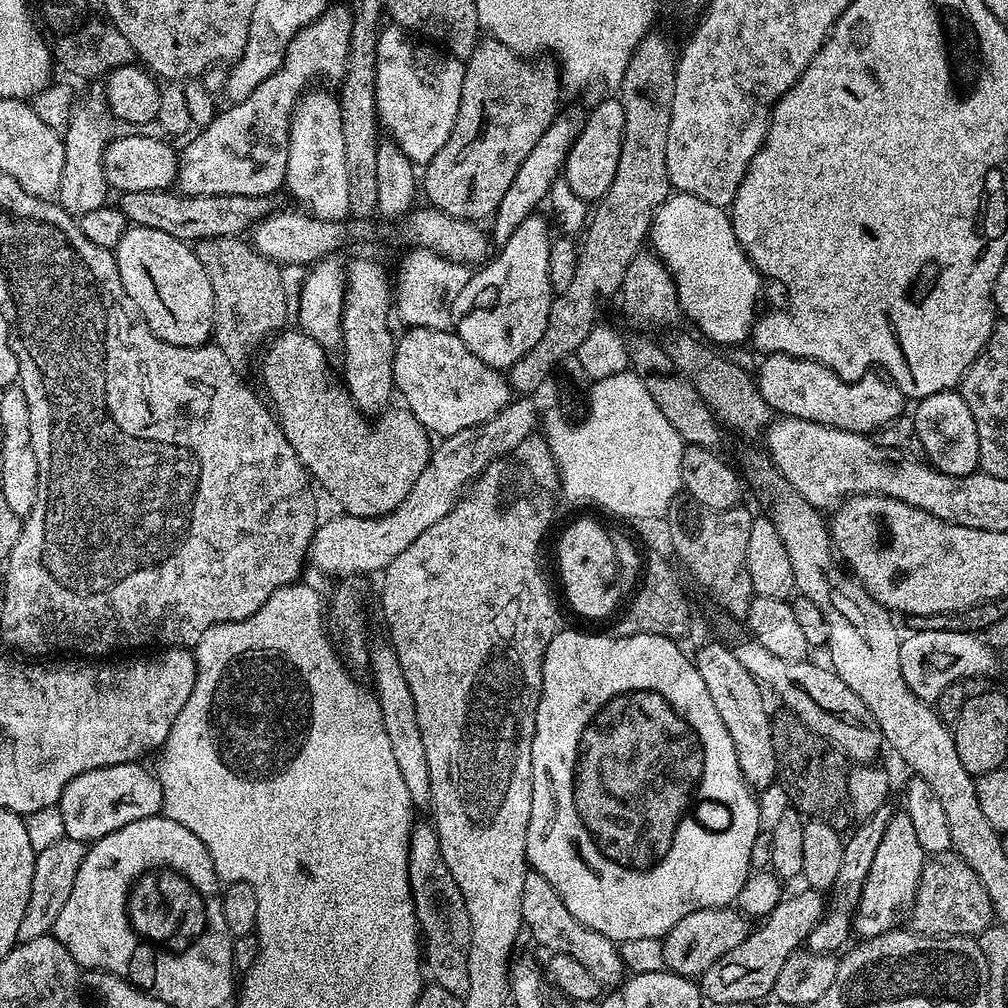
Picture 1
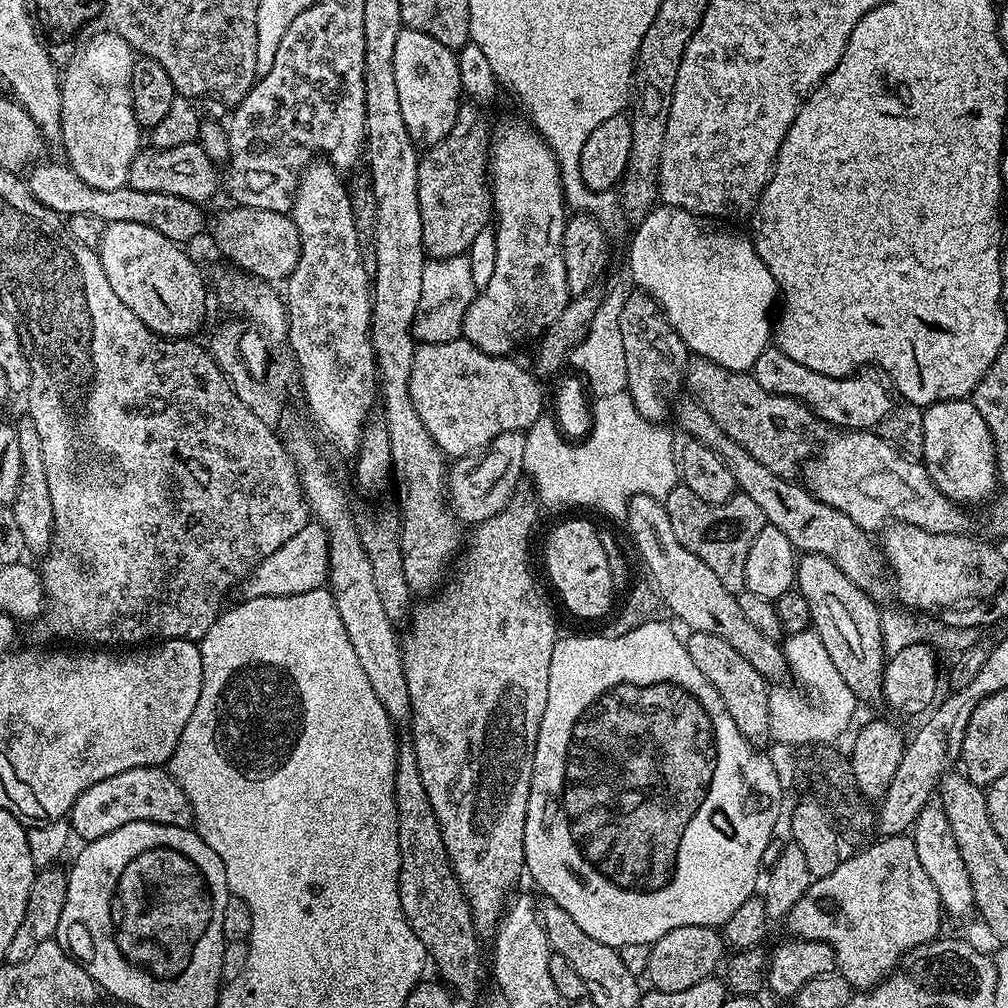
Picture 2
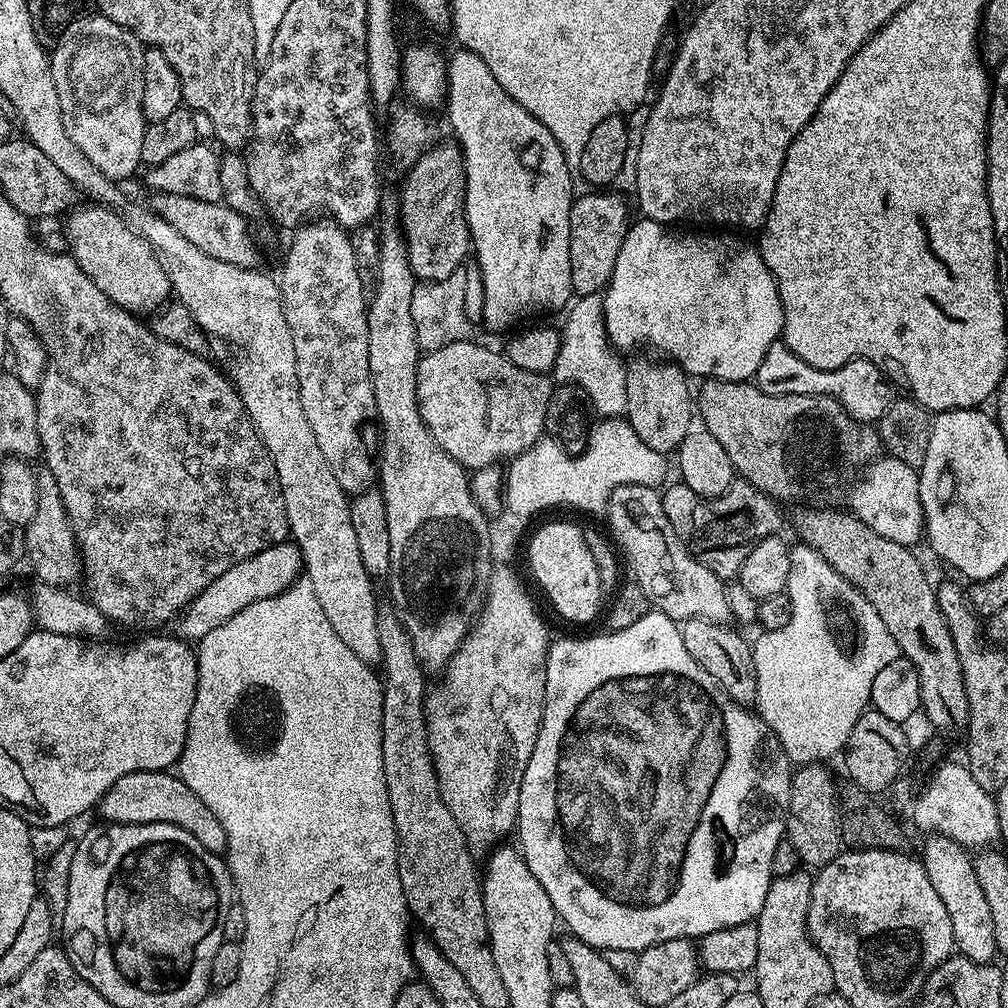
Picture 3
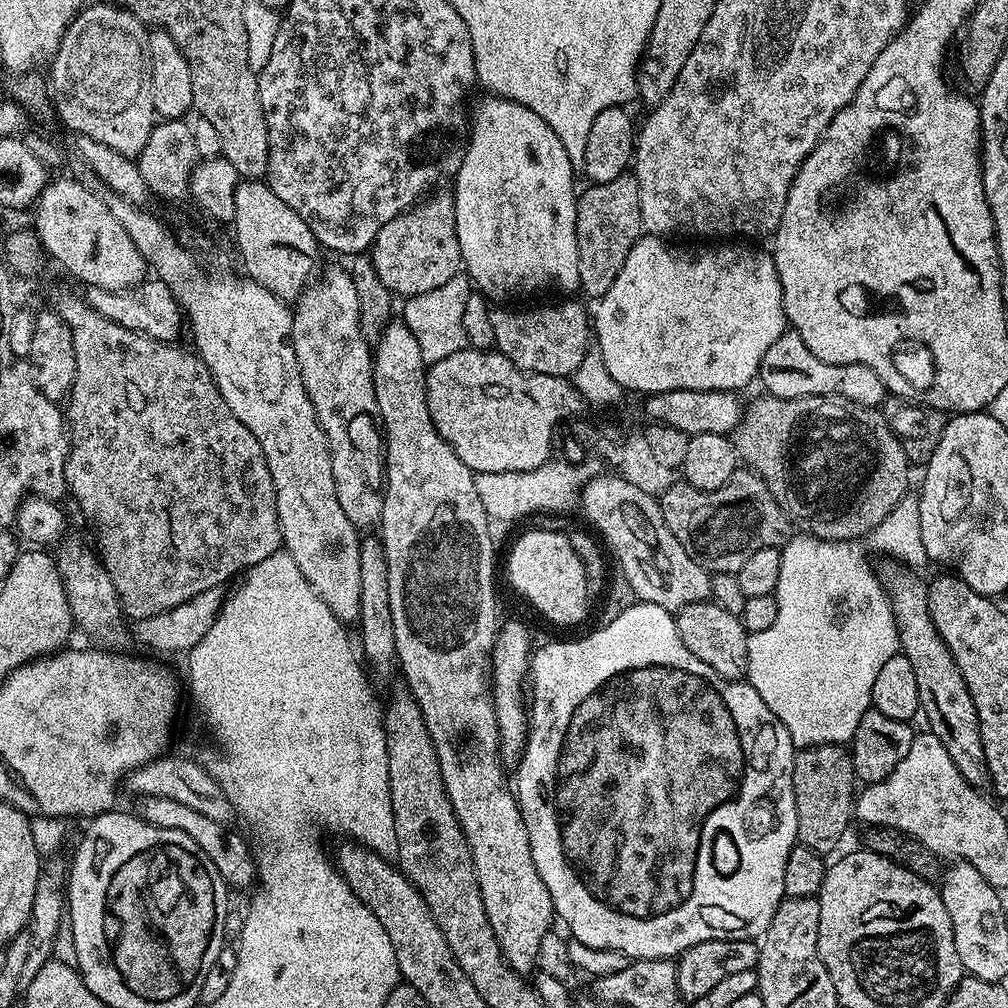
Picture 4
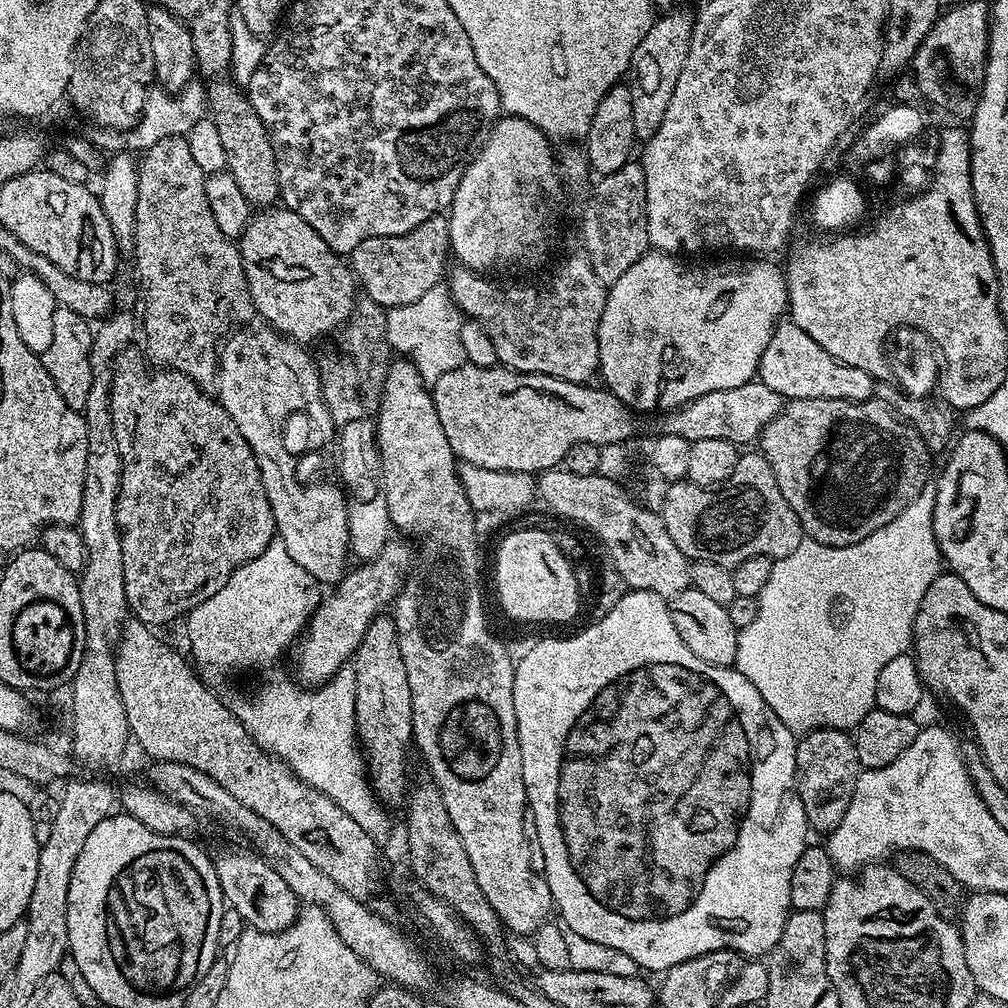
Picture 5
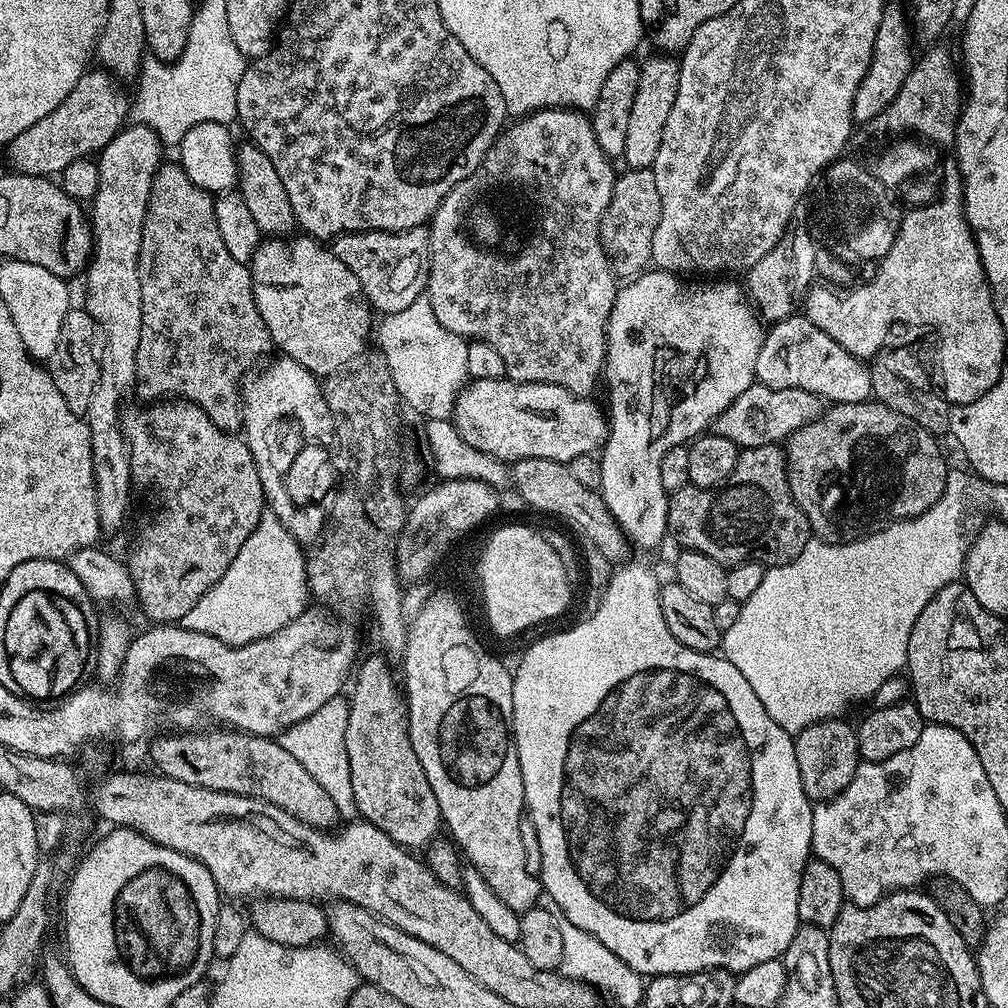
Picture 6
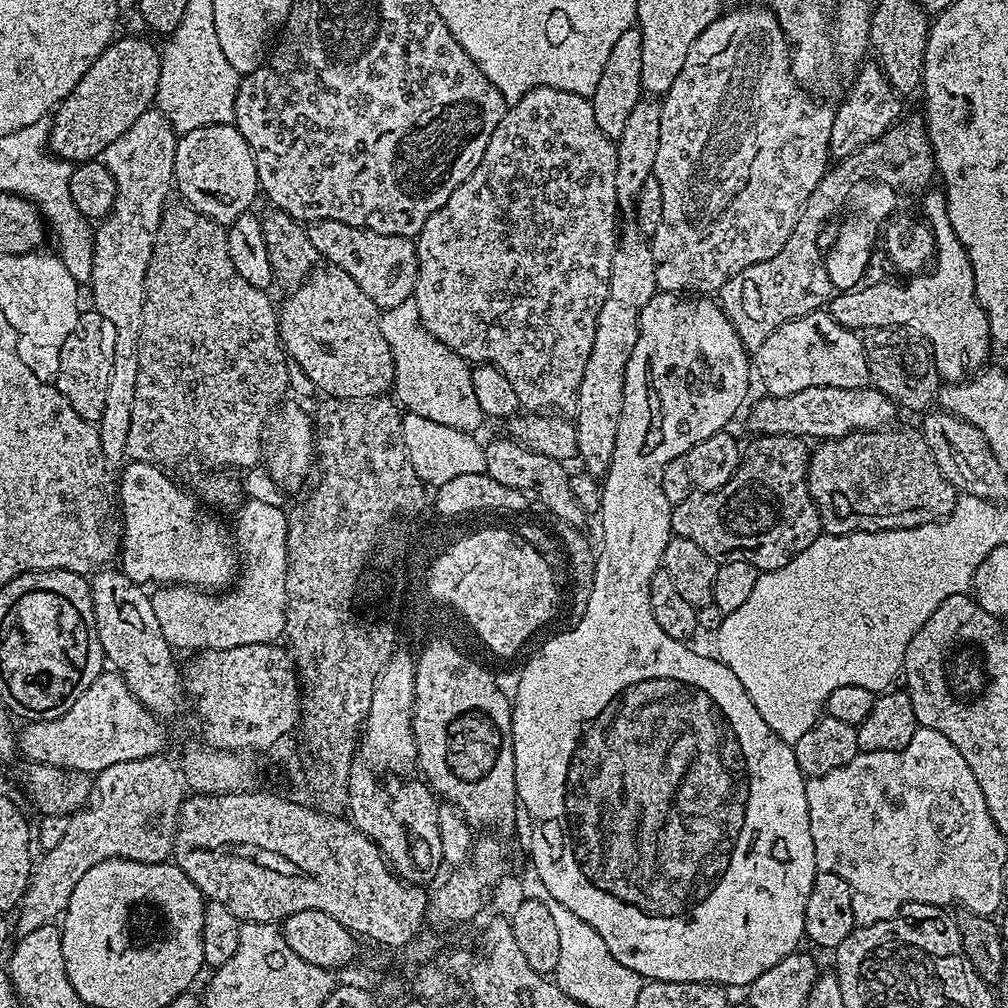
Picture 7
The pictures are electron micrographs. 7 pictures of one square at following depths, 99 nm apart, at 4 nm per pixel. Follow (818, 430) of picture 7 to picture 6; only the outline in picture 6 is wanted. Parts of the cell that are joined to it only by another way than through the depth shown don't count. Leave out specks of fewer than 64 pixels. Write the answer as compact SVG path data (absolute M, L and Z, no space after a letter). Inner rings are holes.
M759 382L752 384L718 418L712 423L711 431L722 438L730 438L736 447L743 450L754 446L770 446L787 441L799 428L814 422L820 413L825 411L825 401L820 397L810 394L810 390L787 388L778 390Z

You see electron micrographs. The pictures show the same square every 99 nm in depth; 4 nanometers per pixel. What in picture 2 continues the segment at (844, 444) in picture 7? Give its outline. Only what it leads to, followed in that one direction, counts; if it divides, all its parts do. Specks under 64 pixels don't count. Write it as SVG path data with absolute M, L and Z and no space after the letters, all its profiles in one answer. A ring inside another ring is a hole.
M693 355L689 359L688 370L684 373L684 384L692 397L706 410L706 414L710 414L710 418L714 418L714 422L722 426L724 433L734 442L738 442L738 446L742 446L742 450L746 450L750 458L762 462L766 470L774 470L774 474L779 476L795 477L805 461L817 451L818 441L821 439L819 428L822 428L822 424L816 413L801 400L762 390L762 386L758 386L751 374L726 370L726 366L718 366L718 362L710 362L706 358Z

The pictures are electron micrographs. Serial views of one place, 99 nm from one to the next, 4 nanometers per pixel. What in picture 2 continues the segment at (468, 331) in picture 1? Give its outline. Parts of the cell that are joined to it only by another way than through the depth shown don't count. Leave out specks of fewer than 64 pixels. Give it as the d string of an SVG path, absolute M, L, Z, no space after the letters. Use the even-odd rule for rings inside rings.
M508 120L490 132L497 258L490 282L466 310L463 339L491 356L508 356L519 344L543 336L570 299L562 252L566 205L556 154L535 128L524 124Z

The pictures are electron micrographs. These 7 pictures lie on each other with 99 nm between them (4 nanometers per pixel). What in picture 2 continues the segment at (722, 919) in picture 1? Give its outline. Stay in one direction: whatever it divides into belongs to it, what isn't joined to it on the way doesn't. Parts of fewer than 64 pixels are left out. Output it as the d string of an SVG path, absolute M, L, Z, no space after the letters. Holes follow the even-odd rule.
M678 926L678 930L670 930L656 943L651 945L648 954L648 971L646 980L658 992L677 992L694 986L694 982L702 982L713 975L712 972L725 959L726 945L724 937L716 928L706 926Z

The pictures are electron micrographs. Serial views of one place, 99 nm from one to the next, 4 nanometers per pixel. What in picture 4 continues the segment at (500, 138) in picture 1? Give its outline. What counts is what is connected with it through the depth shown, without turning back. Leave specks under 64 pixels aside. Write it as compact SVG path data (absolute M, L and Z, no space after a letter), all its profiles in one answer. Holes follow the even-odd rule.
M436 190L425 195L398 218L386 222L386 226L382 226L382 230L378 230L378 234L374 238L370 249L372 265L378 278L382 278L382 286L386 286L397 297L407 298L426 294L426 290L438 290L438 286L450 282L450 278L454 278L461 271L462 261L458 246L456 211L454 210L456 198L451 191L440 191Z

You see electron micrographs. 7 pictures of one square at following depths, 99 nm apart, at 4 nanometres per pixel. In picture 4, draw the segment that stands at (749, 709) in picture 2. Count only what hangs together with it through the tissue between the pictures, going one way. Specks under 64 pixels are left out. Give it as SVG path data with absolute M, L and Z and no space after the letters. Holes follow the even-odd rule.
M710 598L702 602L687 604L675 613L678 638L694 654L694 658L702 658L710 670L714 670L727 680L744 680L748 675L748 638L740 617L730 614L730 610L722 610Z

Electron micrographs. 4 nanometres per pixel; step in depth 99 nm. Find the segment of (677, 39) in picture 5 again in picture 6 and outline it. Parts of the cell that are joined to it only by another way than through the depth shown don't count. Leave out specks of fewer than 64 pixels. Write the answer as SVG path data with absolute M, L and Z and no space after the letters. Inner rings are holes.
M655 54L640 64L638 94L634 94L634 107L630 109L630 122L626 130L626 150L622 160L629 169L651 168L654 157L658 155L658 146L662 142L662 130L666 130L666 117L674 106L678 94L680 77L679 59L668 54Z

